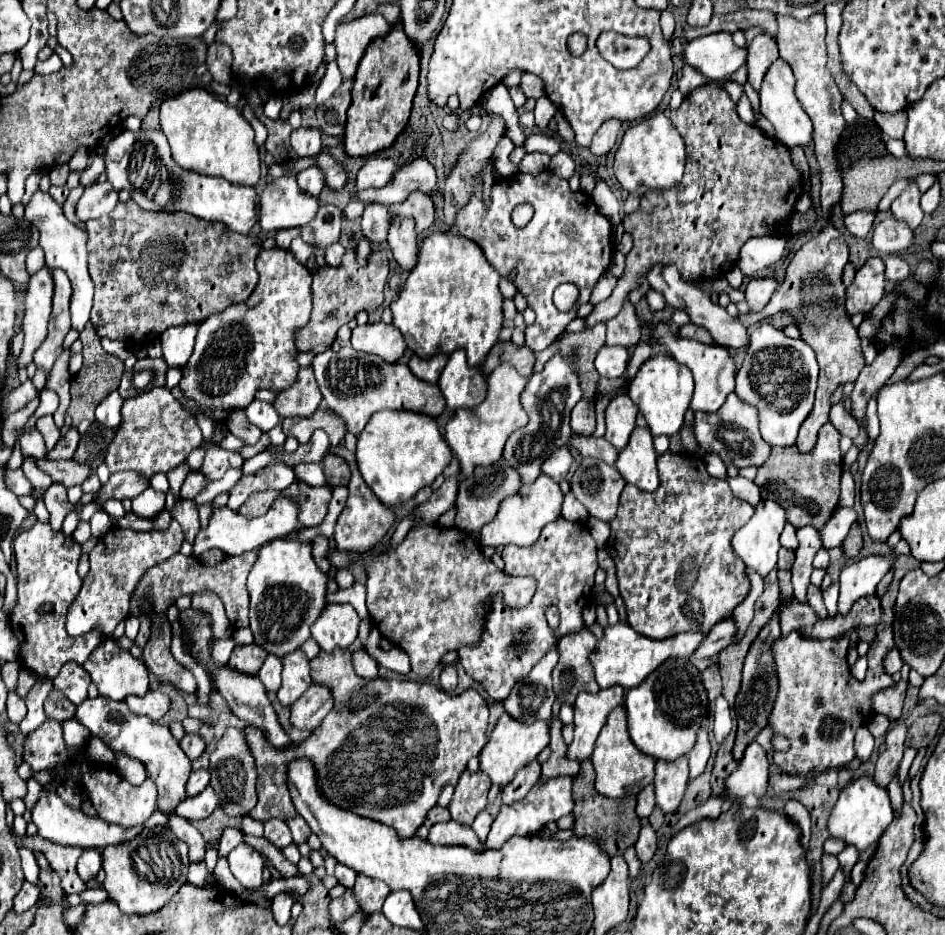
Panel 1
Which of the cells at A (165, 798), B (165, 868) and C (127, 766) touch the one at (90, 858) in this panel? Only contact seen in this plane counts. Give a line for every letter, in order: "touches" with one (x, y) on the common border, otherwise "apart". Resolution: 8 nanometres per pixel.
A: apart
B: touches (102, 860)
C: apart

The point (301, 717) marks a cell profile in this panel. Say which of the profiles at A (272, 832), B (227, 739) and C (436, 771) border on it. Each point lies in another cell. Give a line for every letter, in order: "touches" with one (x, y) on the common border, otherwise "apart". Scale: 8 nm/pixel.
A: apart
B: apart
C: touches (333, 701)

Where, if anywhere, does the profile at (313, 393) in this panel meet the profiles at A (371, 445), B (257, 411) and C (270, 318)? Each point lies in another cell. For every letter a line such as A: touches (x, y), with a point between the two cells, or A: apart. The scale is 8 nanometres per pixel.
A: apart
B: touches (277, 413)
C: touches (286, 388)

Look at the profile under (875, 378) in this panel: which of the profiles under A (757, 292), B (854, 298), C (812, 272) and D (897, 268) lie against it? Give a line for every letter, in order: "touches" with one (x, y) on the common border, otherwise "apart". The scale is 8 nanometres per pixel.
A: apart
B: apart
C: touches (859, 373)
D: apart

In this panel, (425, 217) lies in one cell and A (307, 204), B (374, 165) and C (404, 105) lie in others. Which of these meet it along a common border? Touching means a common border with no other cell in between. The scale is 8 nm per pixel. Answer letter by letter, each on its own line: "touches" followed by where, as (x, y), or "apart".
A: apart
B: apart
C: apart

